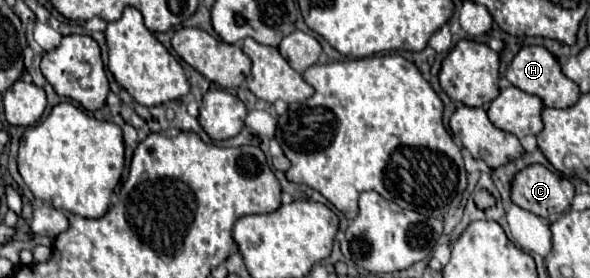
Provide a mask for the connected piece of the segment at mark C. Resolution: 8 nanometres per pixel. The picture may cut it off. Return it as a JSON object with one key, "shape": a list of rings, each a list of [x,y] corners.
{"shape":[[[538,163],[518,171],[510,187],[512,203],[546,219],[562,215],[574,195],[574,186],[567,178]]]}

